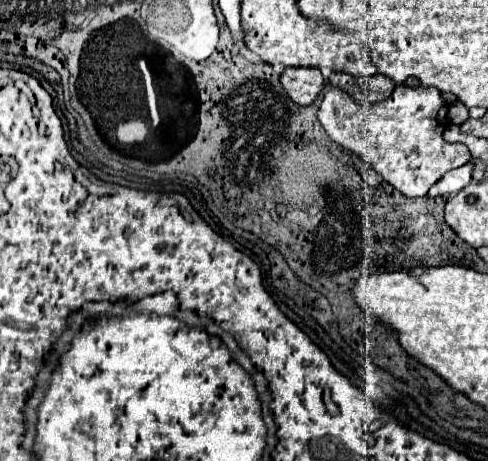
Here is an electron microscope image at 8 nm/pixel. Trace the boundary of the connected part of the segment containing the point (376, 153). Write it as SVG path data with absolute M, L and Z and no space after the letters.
M400 84L388 100L374 104L374 108L364 108L344 90L330 88L320 104L318 120L338 146L358 154L404 196L420 198L426 196L448 170L464 166L472 160L470 150L464 144L448 144L442 138L448 124L446 114L448 104L442 100L440 90L422 86L408 88Z

